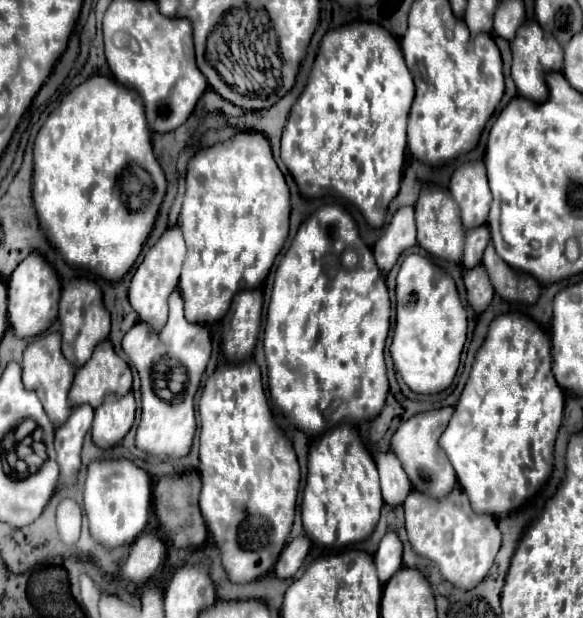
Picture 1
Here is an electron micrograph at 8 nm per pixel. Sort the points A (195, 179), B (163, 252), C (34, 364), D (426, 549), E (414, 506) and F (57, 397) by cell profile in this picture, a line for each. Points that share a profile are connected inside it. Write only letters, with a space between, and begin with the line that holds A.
A
B
C F
D E

